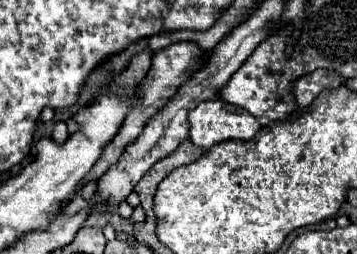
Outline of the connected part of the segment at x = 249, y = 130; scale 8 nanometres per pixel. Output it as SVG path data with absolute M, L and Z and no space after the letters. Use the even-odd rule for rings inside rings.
M219 98L197 104L189 112L189 140L207 150L225 140L251 140L259 130L259 120L247 110Z

